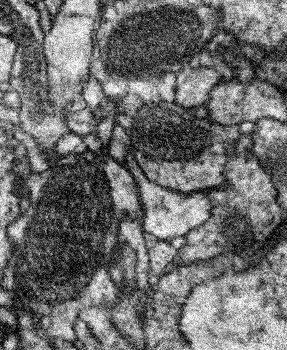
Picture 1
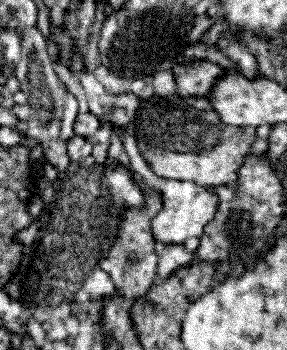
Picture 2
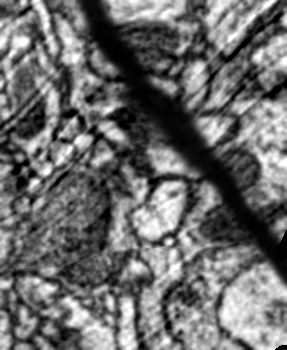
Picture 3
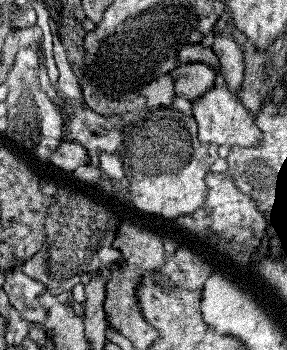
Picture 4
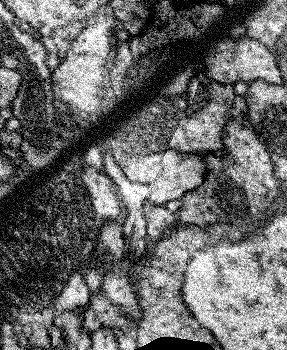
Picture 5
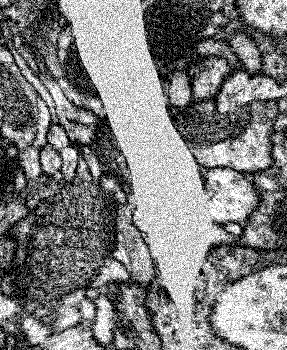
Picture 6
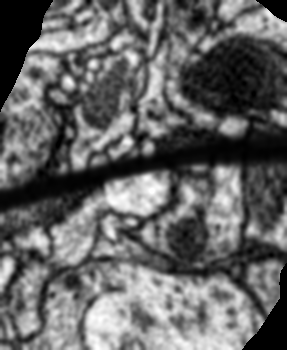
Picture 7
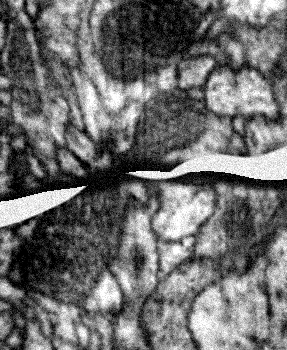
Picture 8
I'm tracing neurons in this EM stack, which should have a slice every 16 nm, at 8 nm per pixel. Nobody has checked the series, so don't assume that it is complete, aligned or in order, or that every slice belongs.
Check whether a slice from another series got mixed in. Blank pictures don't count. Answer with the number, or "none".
none

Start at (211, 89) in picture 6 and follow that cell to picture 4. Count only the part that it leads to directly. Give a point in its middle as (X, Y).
(188, 80)

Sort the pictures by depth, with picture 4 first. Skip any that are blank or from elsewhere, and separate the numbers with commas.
4, 3, 7, 6, 2, 8, 5, 1

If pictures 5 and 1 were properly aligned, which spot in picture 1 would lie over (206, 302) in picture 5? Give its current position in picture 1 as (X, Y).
(202, 331)

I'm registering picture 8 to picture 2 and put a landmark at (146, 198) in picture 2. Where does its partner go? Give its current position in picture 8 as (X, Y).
(147, 193)

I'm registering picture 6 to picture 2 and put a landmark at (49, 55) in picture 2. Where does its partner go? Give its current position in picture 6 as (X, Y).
(19, 65)

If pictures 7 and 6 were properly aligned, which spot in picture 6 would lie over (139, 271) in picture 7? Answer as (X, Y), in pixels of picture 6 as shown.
(265, 278)

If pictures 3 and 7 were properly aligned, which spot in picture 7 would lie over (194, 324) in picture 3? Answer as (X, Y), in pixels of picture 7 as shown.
(63, 310)

